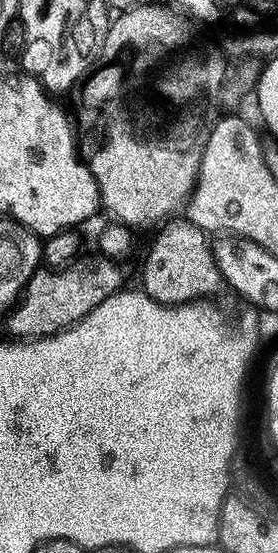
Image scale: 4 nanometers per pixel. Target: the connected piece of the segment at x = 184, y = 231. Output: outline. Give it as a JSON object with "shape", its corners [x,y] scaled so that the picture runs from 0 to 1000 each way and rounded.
{"shape":[[[619,394],[583,407],[561,423],[514,474],[511,526],[550,537],[572,550],[655,550],[673,544],[730,546],[791,519],[806,519],[802,497],[781,488],[781,477],[759,458],[763,436],[748,421],[712,412],[694,398],[669,394]]]}

